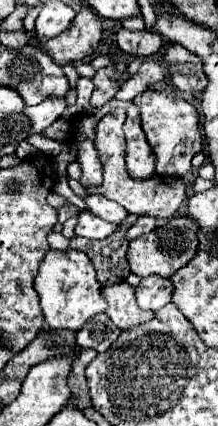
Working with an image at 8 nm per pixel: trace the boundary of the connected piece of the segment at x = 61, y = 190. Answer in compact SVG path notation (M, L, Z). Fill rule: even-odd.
M61 177L58 179L53 188L53 191L65 197L67 200L70 200L70 202L72 202L72 204L74 204L75 206L78 206L78 208L80 208L80 212L87 210L86 204L84 203L83 199L78 197L69 187L66 177Z

